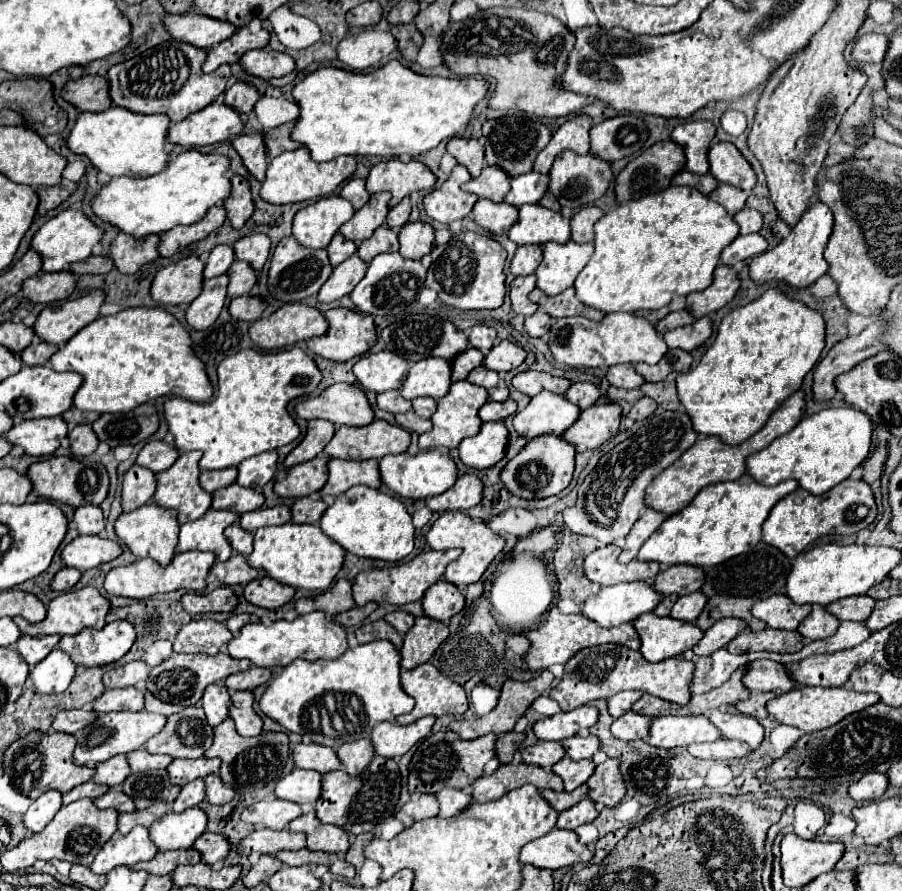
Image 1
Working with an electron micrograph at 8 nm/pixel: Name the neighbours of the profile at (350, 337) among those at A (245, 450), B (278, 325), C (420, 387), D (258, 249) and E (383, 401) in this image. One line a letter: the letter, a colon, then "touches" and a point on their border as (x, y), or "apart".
A: touches (309, 352)
B: touches (325, 332)
C: apart
D: apart
E: apart

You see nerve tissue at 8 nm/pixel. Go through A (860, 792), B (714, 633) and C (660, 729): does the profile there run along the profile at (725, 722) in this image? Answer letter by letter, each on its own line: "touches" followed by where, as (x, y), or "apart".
A: apart
B: apart
C: touches (715, 725)

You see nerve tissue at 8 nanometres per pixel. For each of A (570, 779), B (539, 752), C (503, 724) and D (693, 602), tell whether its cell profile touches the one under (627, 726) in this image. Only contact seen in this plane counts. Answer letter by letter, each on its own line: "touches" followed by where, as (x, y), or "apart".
A: apart
B: apart
C: apart
D: apart

